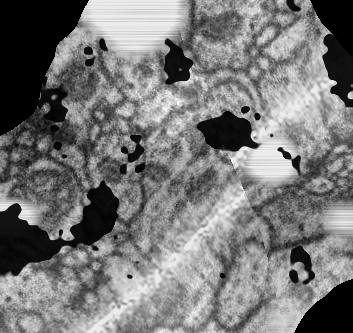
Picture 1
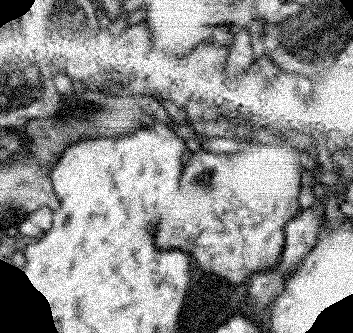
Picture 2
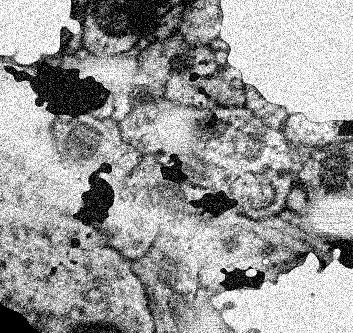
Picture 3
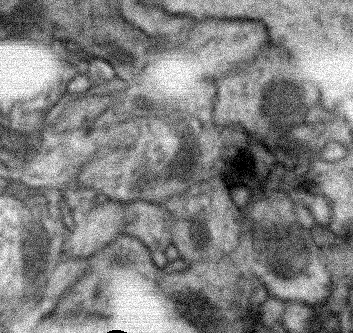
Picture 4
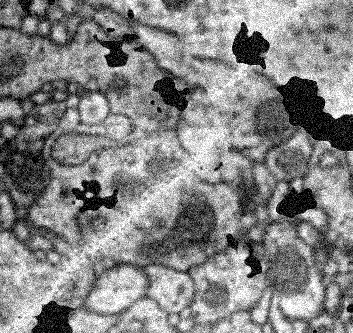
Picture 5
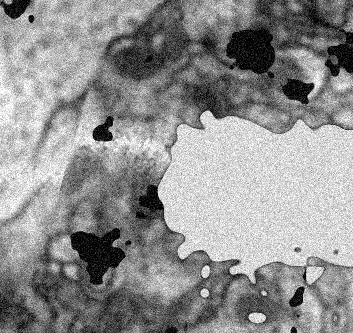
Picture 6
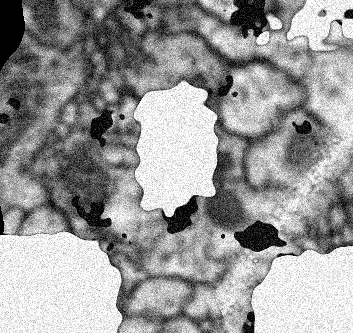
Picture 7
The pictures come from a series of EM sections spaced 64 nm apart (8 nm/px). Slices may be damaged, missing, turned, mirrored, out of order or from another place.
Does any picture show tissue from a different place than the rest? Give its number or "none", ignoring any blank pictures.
2

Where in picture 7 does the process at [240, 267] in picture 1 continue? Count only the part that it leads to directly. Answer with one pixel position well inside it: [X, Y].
[253, 103]

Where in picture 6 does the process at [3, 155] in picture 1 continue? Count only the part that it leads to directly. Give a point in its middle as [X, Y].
[341, 81]

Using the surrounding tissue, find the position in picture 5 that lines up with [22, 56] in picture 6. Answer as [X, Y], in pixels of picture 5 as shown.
[309, 26]

